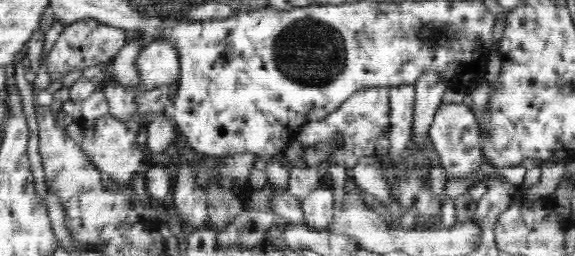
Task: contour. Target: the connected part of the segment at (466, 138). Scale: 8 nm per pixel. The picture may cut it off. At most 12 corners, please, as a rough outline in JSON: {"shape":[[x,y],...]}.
{"shape":[[459,98],[429,135],[448,179],[477,176],[481,129]]}

